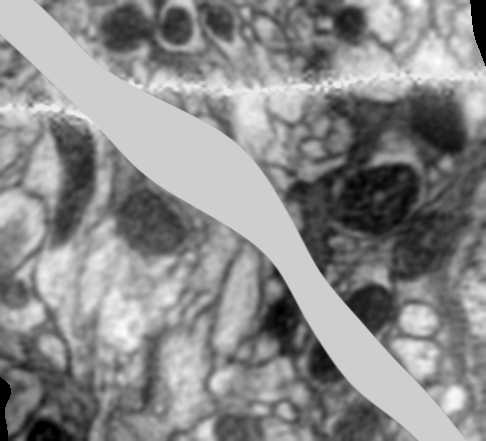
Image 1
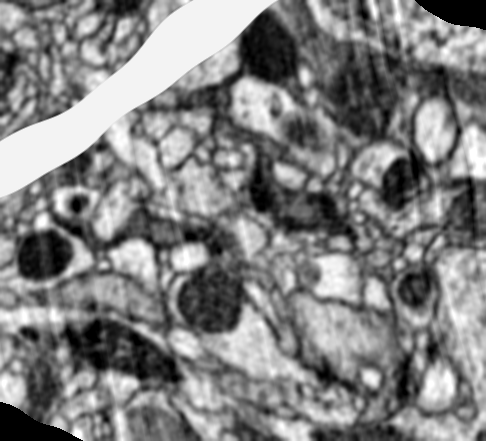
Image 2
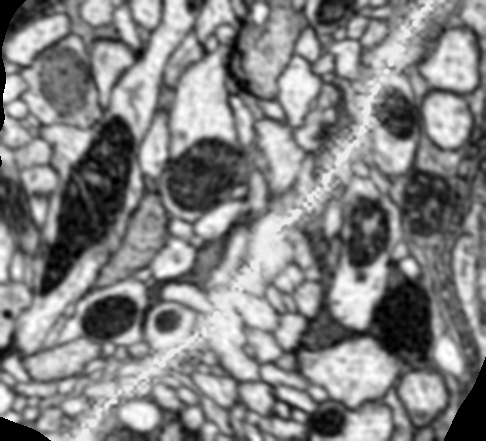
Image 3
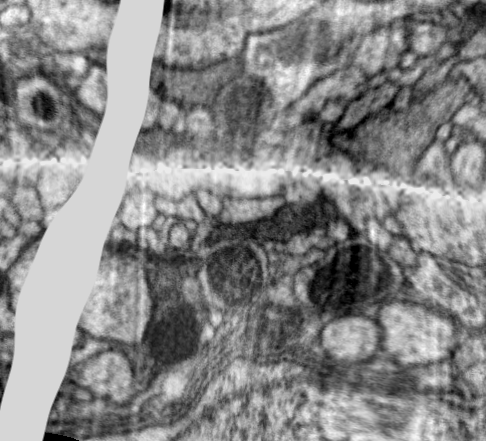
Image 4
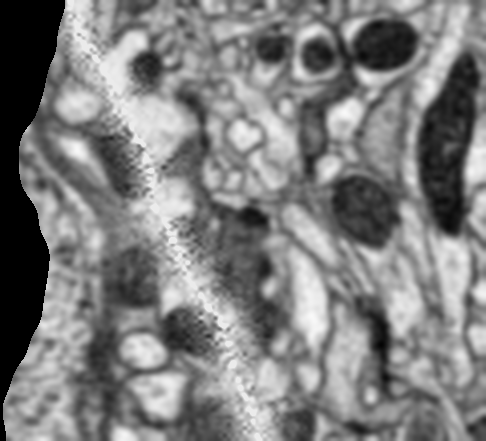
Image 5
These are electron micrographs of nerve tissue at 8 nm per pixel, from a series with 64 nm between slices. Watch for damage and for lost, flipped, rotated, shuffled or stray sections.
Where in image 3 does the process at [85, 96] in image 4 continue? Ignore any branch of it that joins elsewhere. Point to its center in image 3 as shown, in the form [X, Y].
[174, 261]

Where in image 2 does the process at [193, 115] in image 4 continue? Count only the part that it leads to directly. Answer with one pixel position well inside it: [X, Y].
[193, 254]

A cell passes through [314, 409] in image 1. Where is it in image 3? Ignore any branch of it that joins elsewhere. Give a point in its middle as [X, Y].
[385, 12]

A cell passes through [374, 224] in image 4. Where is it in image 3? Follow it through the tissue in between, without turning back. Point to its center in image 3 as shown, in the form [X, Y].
[375, 33]

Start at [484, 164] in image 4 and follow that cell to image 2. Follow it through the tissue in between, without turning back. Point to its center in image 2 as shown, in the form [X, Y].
[436, 392]

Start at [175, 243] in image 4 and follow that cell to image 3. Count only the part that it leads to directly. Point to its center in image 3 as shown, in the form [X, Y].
[287, 282]

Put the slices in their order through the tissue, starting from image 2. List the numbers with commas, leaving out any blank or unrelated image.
2, 3, 5, 1, 4

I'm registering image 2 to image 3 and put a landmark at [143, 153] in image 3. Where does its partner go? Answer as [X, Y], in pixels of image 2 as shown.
[181, 350]

